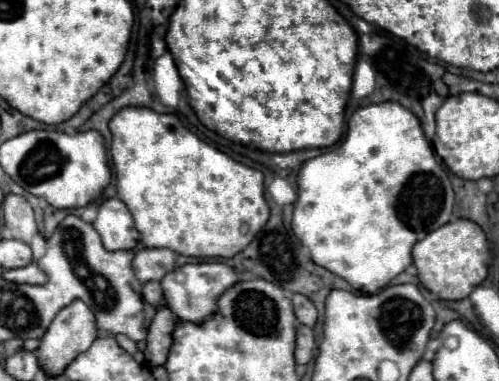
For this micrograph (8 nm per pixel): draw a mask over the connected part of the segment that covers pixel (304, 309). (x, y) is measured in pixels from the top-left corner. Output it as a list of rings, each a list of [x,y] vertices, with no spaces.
[[[295,293],[293,295],[293,307],[295,307],[295,315],[297,315],[299,323],[303,323],[307,327],[315,325],[315,321],[317,321],[317,309],[315,309],[315,305],[305,295]]]

